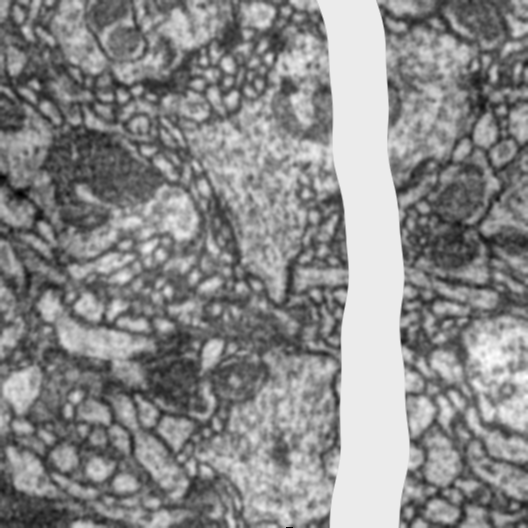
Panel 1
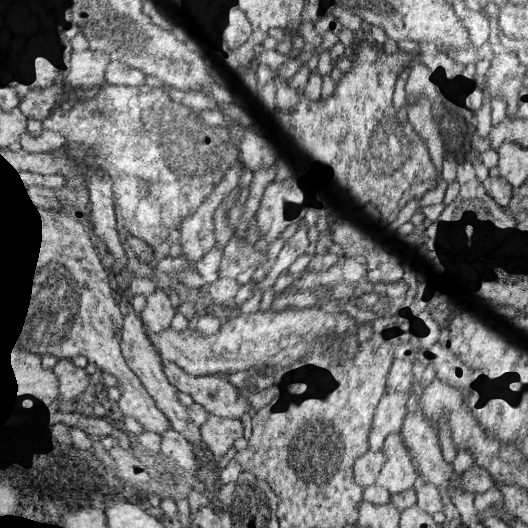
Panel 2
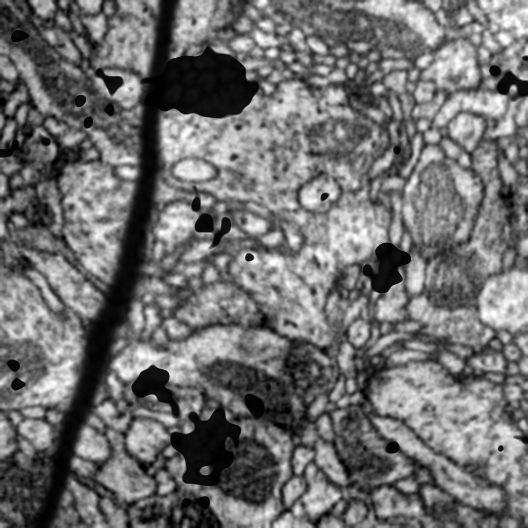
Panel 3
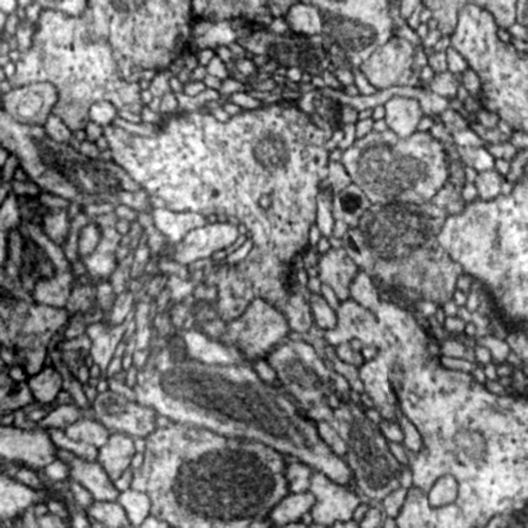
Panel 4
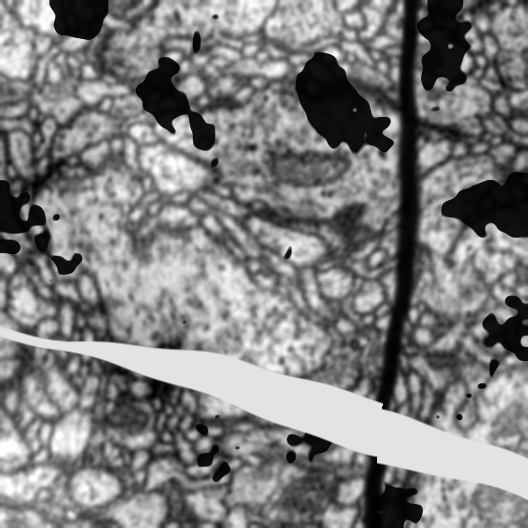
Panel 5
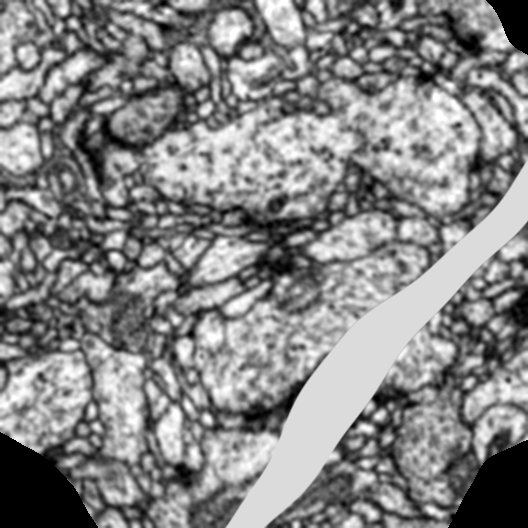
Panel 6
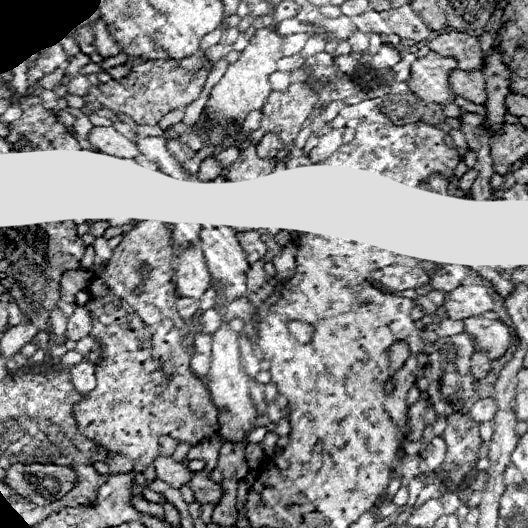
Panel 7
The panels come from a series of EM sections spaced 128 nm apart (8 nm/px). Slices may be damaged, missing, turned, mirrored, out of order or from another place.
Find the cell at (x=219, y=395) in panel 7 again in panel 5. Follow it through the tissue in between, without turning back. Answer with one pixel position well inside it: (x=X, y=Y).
(x=173, y=172)

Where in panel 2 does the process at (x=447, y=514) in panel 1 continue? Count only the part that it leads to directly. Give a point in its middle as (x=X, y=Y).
(x=385, y=521)

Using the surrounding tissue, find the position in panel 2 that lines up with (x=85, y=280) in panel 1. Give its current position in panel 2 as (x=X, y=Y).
(x=153, y=271)

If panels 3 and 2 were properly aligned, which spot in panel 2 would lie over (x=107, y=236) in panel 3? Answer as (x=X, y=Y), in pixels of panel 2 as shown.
(x=154, y=182)

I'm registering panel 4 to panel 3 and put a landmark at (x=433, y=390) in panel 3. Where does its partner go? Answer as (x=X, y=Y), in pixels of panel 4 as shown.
(x=407, y=347)

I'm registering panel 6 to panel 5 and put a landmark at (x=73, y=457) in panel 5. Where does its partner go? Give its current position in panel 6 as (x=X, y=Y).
(x=272, y=29)

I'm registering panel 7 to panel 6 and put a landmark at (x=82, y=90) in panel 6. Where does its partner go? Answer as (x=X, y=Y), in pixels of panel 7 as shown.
(x=471, y=142)

